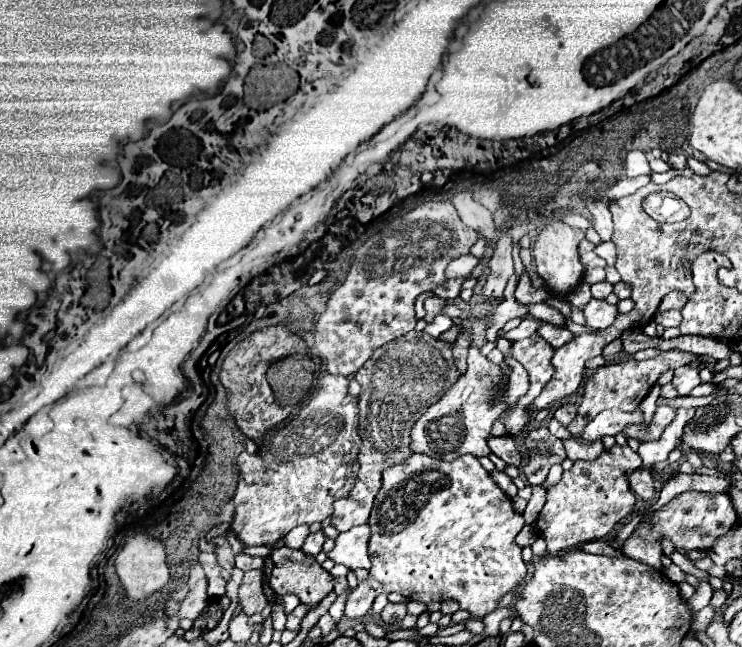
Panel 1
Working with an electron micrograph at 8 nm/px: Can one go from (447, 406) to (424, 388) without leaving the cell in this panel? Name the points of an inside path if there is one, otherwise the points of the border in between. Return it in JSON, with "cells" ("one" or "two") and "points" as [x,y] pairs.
{"cells":"two","points":[[412,429],[413,424],[423,415],[423,412],[426,412],[431,404],[438,402],[443,397],[443,394],[460,378],[460,375]]}

